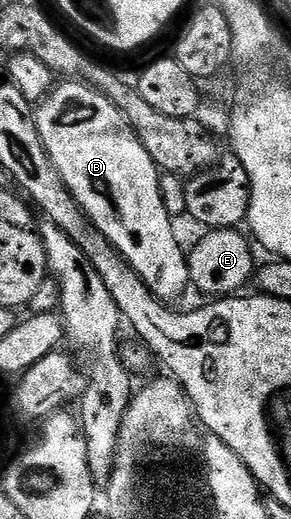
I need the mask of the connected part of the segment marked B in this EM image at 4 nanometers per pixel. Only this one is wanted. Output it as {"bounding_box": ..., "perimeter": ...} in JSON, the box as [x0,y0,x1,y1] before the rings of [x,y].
{"bounding_box":[34,78,190,302],"perimeter":[[[68,78],[60,83],[57,83],[52,91],[49,92],[48,97],[40,101],[34,108],[38,134],[46,146],[46,154],[50,154],[50,158],[54,162],[58,174],[62,174],[62,182],[68,187],[70,194],[76,199],[78,206],[82,209],[85,216],[87,216],[88,221],[92,223],[92,227],[99,230],[115,246],[120,252],[122,259],[136,271],[138,278],[142,278],[142,282],[146,282],[146,286],[158,299],[165,302],[173,302],[172,300],[178,299],[184,291],[189,291],[190,270],[188,269],[188,257],[185,245],[180,245],[180,240],[176,237],[176,228],[172,225],[175,224],[174,217],[167,212],[166,203],[163,201],[163,190],[161,188],[162,173],[160,169],[157,168],[154,161],[150,158],[150,154],[146,154],[146,146],[142,146],[142,142],[138,142],[136,131],[128,124],[128,117],[125,116],[122,110],[118,110],[118,106],[114,106],[114,102],[109,96],[105,96],[100,89],[92,87],[91,84],[79,78]]]}

